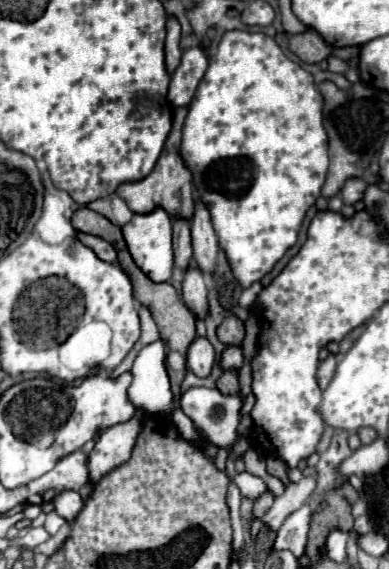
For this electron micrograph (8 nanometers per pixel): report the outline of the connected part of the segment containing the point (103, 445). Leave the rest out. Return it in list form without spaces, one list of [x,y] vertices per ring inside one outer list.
[[[136,409],[134,417],[126,423],[118,423],[108,427],[96,439],[94,449],[88,453],[88,477],[90,483],[98,483],[110,469],[116,469],[130,457],[134,449],[134,437],[138,437],[138,425],[142,425],[142,417],[146,417],[144,409]]]

